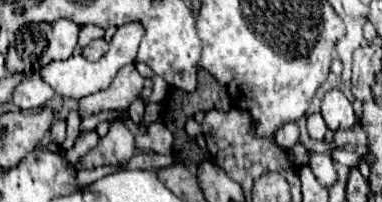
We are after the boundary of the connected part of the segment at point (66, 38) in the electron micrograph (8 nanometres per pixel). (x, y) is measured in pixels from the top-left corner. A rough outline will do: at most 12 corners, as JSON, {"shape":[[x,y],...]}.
{"shape":[[68,19],[41,23],[47,48],[40,66],[65,60],[77,46],[79,26]]}

